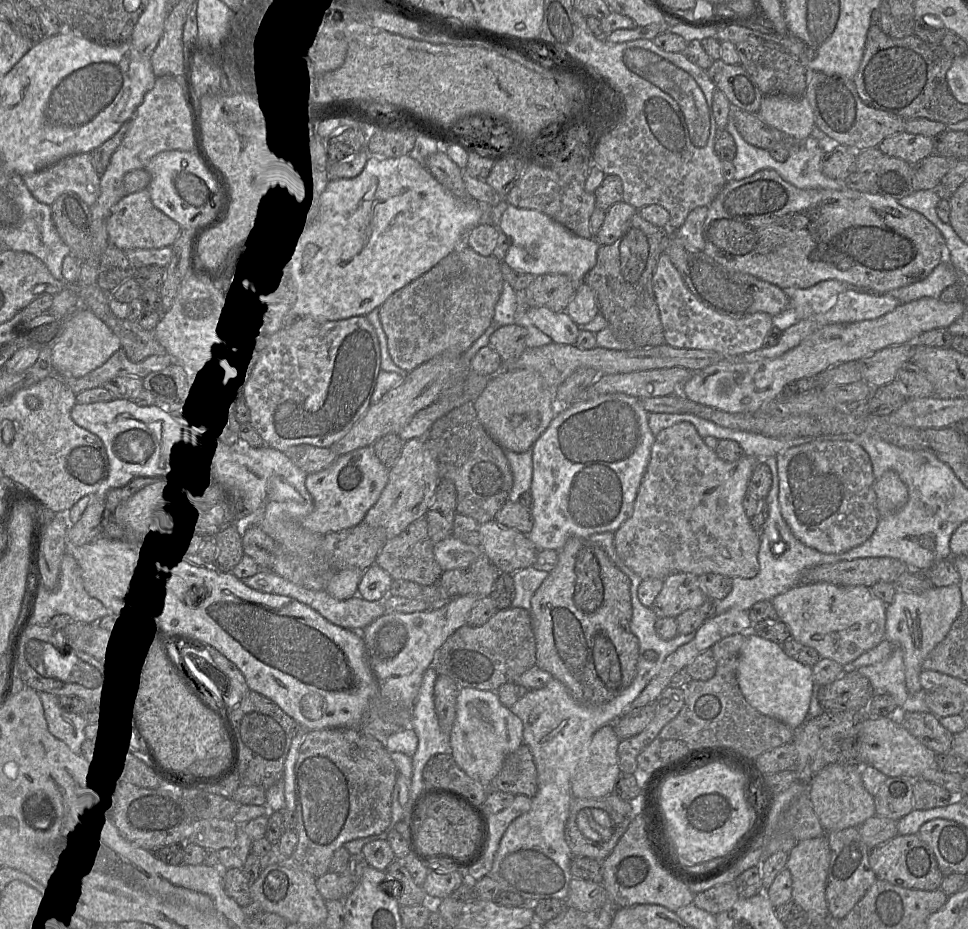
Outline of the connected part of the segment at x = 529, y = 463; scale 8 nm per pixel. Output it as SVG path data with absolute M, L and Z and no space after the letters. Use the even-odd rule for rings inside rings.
M529 449L520 453L505 450L505 456L509 462L513 476L508 500L517 502L521 494L530 491L533 472L532 450Z

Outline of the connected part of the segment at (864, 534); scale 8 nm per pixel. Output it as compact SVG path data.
M813 441L790 447L776 456L778 501L783 519L804 545L825 554L840 554L871 537L879 513L876 507L873 468L865 449L852 441Z

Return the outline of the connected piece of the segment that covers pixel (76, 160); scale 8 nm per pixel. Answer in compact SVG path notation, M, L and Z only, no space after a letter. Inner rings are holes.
M81 153L61 159L41 171L22 176L23 182L39 202L52 205L65 192L76 193L88 206L92 206L100 194L100 175L96 172L91 153Z

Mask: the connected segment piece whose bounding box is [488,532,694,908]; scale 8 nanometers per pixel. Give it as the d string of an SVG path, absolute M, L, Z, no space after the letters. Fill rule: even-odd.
M613 532L595 533L595 534L590 535L588 537L588 539L592 543L594 543L595 545L597 545L601 549L603 549L604 552L607 554L607 556L610 558L610 560L630 580L630 595L631 595L631 604L632 604L632 617L631 617L631 621L630 621L630 630L637 637L637 639L639 641L639 656L638 656L638 665L637 665L637 675L636 675L635 679L633 680L633 682L631 683L631 685L629 687L627 687L620 695L618 695L617 697L615 697L611 701L606 702L602 705L584 706L584 705L579 704L577 701L575 701L571 697L567 688L560 681L552 679L545 687L543 687L541 689L529 690L529 691L525 692L519 698L519 700L514 705L510 706L510 708L509 708L511 710L511 712L514 713L515 715L517 715L523 723L523 743L526 744L530 748L532 755L533 755L533 758L534 758L534 762L535 762L536 769L537 769L538 790L537 790L536 795L532 798L531 808L529 809L529 811L527 811L526 813L524 813L524 814L520 815L519 817L517 817L516 819L514 819L510 823L508 828L506 829L505 833L503 834L502 839L499 843L499 847L495 853L495 856L494 856L492 868L491 868L488 875L500 885L502 891L510 891L510 892L514 892L516 894L519 894L521 897L523 897L527 901L528 905L532 906L532 908L533 908L534 902L541 900L541 899L566 900L568 897L570 882L573 878L573 875L571 873L571 860L572 860L573 855L572 855L570 847L568 846L568 844L565 840L565 826L566 826L566 822L567 822L567 819L569 816L570 805L571 805L571 801L573 798L572 792L571 792L571 783L572 783L572 779L573 779L577 764L578 764L582 754L584 753L584 751L588 747L593 735L601 727L603 727L605 725L613 725L618 719L623 717L626 714L626 712L629 710L632 702L639 696L639 694L648 685L648 683L659 673L661 666L662 666L664 660L666 659L666 657L669 656L670 654L672 654L674 651L676 651L680 646L691 641L694 637L694 633L692 633L692 634L688 634L688 635L678 634L675 638L673 638L671 640L664 640L664 639L660 638L658 636L658 634L656 633L656 630L655 630L655 621L657 619L656 615L654 614L654 612L652 611L651 608L644 606L638 598L638 587L643 580L635 572L633 572L629 567L624 565L623 562L621 561L621 559L618 557L616 550L615 550L615 546L614 546L614 533Z

